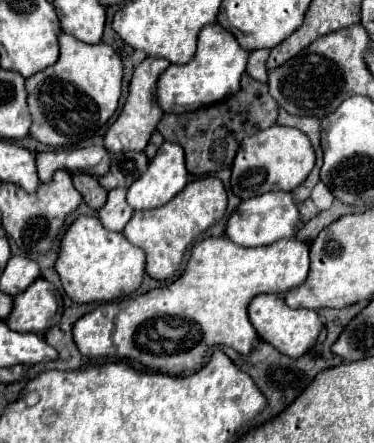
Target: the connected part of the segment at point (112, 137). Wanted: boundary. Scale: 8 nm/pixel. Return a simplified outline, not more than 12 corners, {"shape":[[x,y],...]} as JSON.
{"shape":[[164,58],[134,66],[126,104],[108,128],[108,152],[142,152],[162,118]]}

